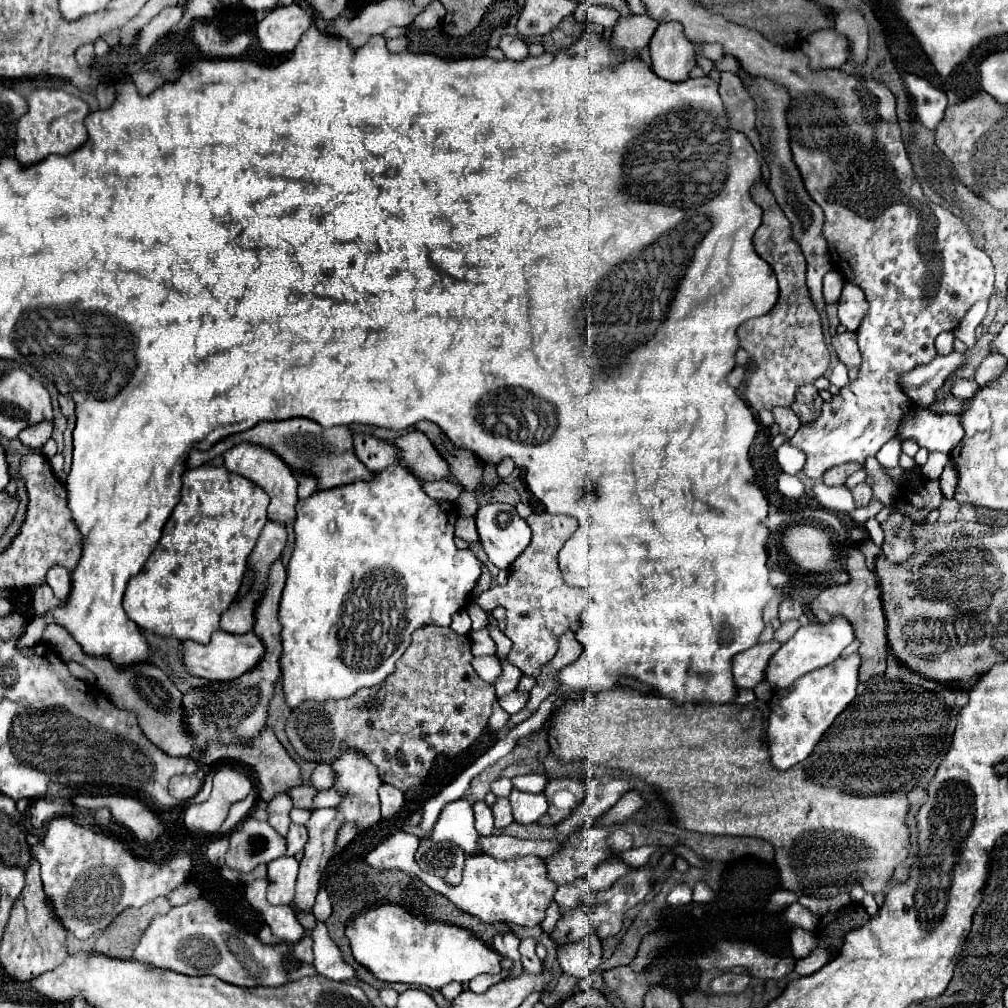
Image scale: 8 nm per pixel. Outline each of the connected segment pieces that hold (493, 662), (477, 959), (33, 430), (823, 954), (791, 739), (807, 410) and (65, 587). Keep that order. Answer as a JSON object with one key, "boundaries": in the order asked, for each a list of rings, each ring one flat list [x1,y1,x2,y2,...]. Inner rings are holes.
{"boundaries":[[[495,656,475,658,471,664,473,664,475,672,479,674,479,678,485,680,485,682,491,682,491,684,493,684,495,678,501,674,501,664,499,664,499,660,497,660]],[[383,904,361,912,347,924,345,936,349,938,355,960,383,982,403,982,439,990,449,982,469,984,471,978,483,972,501,972,501,956,465,928,423,922,395,904]],[[41,422,41,426,29,426,29,430,23,430,19,434,19,440,29,448,41,448,47,438,51,438,51,430,53,428,49,426,49,422]],[[816,948,805,960,799,960,799,962,797,962,795,970,797,970,801,976,809,976,809,974,817,972,819,968,823,968,831,959,832,954,829,950]],[[859,654,839,656,833,664,797,678,797,682,793,682,787,690,773,692,773,698,769,702,771,716,767,724,771,766,775,766,777,770,789,770,815,750,815,746,821,742,823,734,829,730,835,718,857,696,857,684,859,684,857,672,859,672]],[[809,384,809,386,803,386,797,390,791,410,799,416,799,420,803,424,809,424,819,416,821,406,823,406,823,400,821,400,817,388,813,384]],[[55,568,55,570,51,570,51,572,49,572,49,578,47,578,47,584,53,588,55,596,57,596,61,602,67,602,67,600,69,600,73,582,71,582,71,574,69,574,65,568]]]}

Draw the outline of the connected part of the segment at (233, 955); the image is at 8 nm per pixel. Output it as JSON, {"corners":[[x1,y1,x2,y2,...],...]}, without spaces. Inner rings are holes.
{"corners":[[195,898,189,900,187,904,173,906,165,914,157,914,149,928,143,932,139,946,135,948,133,958,145,964,153,964,165,970,173,970,185,976,217,976,223,982,235,984,235,986,281,986,287,982,287,974,283,970,283,956,291,950,289,944,277,944,277,946,267,946,259,938,251,936,237,924,233,924,229,918,225,918,217,906,207,900,207,898]]}

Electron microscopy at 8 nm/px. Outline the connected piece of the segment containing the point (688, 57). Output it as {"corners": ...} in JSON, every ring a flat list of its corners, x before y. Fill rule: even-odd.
{"corners":[[661,22,649,48,653,72,667,82,685,82,697,66,695,46,687,42,677,22]]}

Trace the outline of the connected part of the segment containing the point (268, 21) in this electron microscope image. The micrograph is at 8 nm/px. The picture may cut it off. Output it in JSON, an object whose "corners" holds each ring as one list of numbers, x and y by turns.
{"corners":[[297,4,277,6,257,24,257,38,263,50,283,54,293,52,301,34,311,26,311,16]]}

